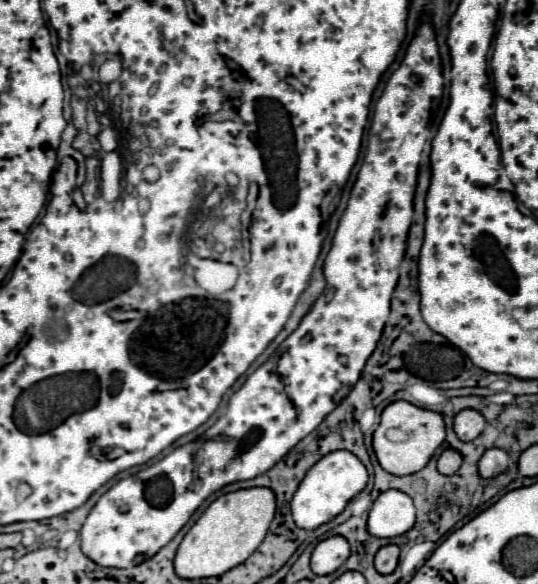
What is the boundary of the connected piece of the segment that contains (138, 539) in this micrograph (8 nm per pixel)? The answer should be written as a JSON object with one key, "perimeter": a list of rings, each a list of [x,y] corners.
{"perimeter":[[[422,21],[406,49],[400,67],[392,73],[382,91],[382,97],[376,103],[368,131],[368,149],[358,171],[358,179],[350,191],[346,211],[340,217],[332,247],[322,265],[322,271],[326,273],[326,289],[320,293],[318,301],[314,301],[310,313],[302,317],[298,329],[284,339],[276,369],[266,371],[266,363],[258,367],[230,397],[226,413],[198,441],[186,443],[174,449],[162,461],[152,463],[136,475],[120,479],[98,499],[80,531],[82,551],[94,563],[102,567],[134,567],[150,559],[154,553],[158,553],[158,549],[168,545],[168,541],[186,525],[190,515],[208,495],[228,483],[266,473],[300,439],[310,435],[356,385],[390,315],[390,297],[398,283],[400,263],[406,253],[406,237],[414,215],[414,191],[420,155],[428,139],[430,103],[434,97],[440,97],[442,85],[444,79],[434,27]]]}

